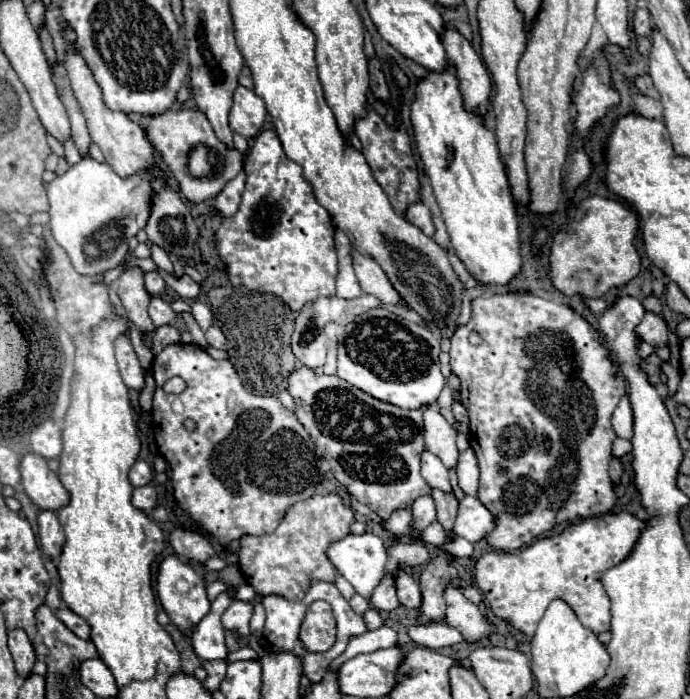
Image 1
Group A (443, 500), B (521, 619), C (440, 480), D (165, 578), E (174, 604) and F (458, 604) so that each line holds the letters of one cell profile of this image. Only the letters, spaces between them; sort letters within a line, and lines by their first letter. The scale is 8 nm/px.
A
B
C
D E
F

